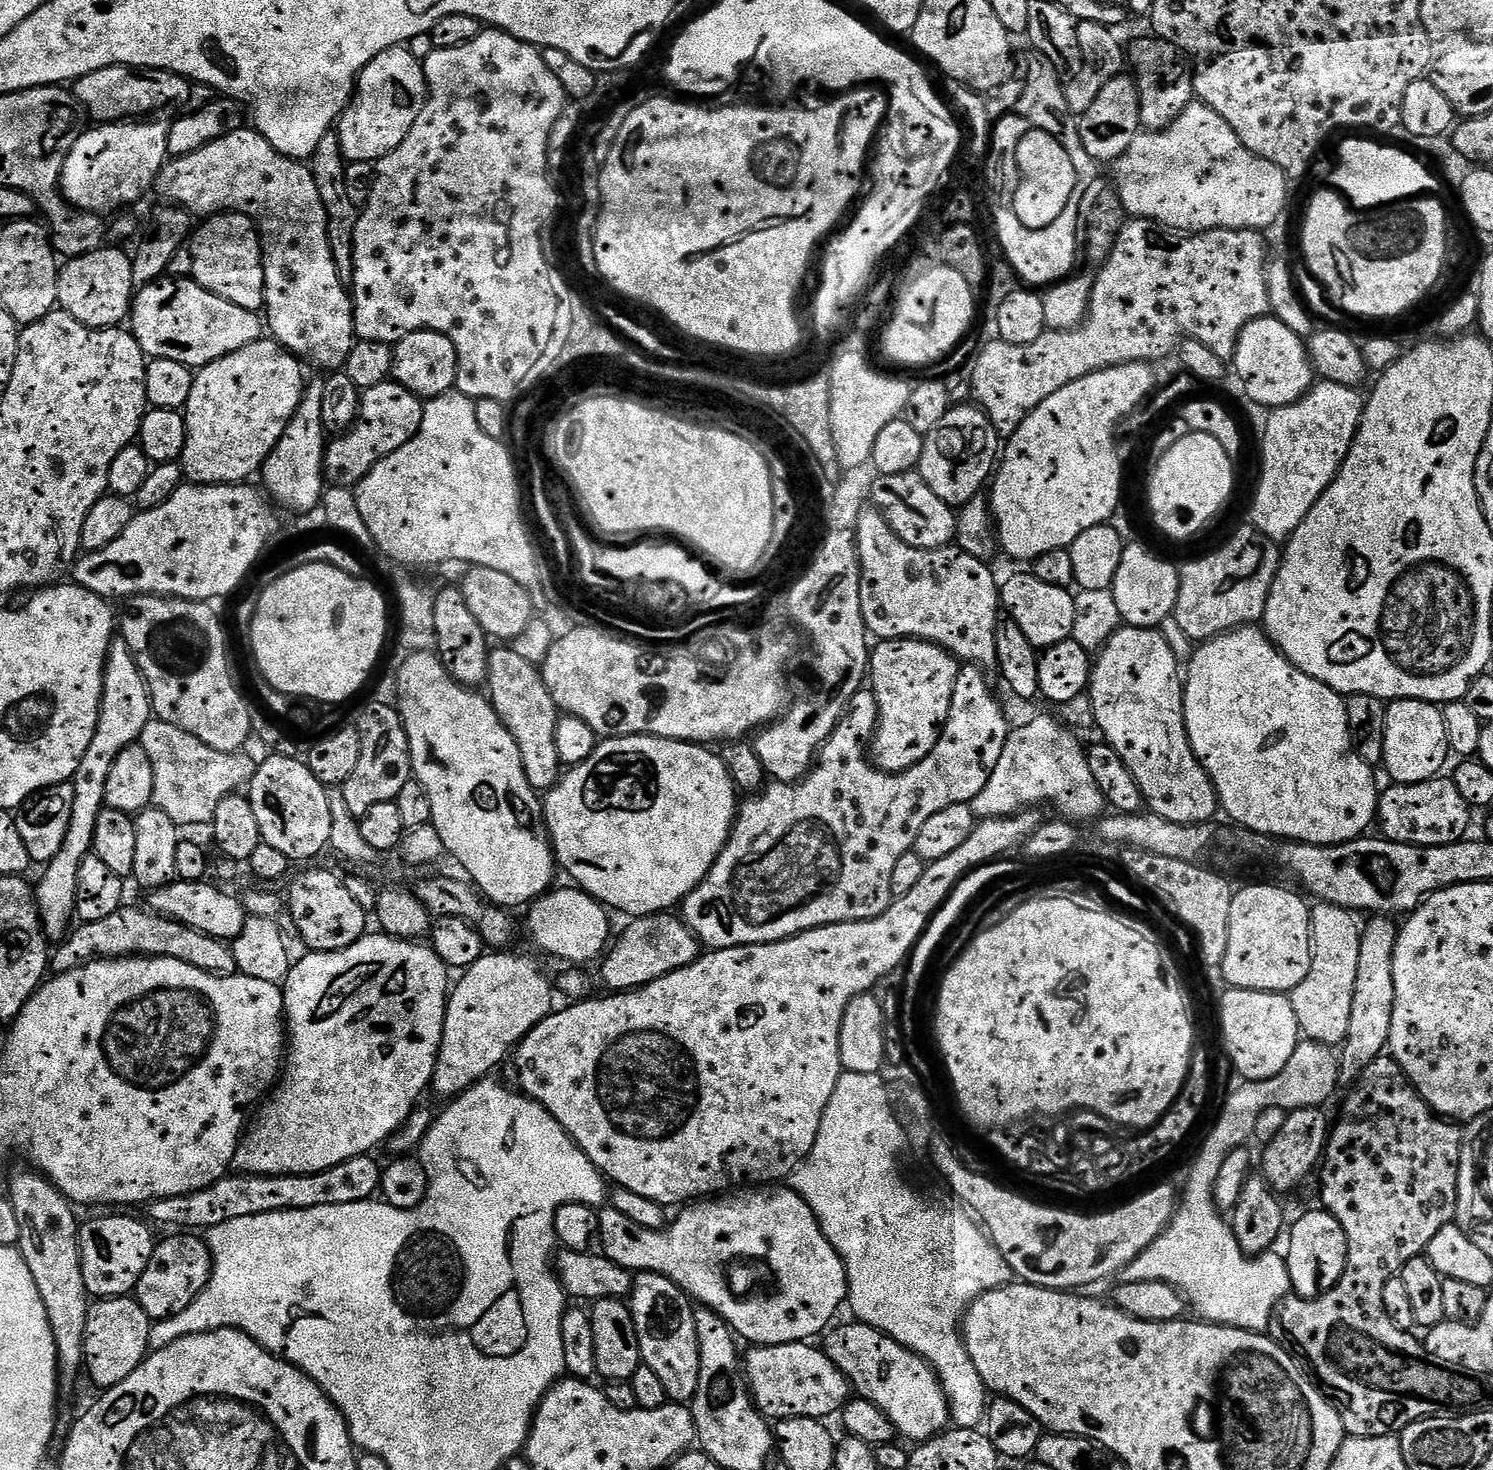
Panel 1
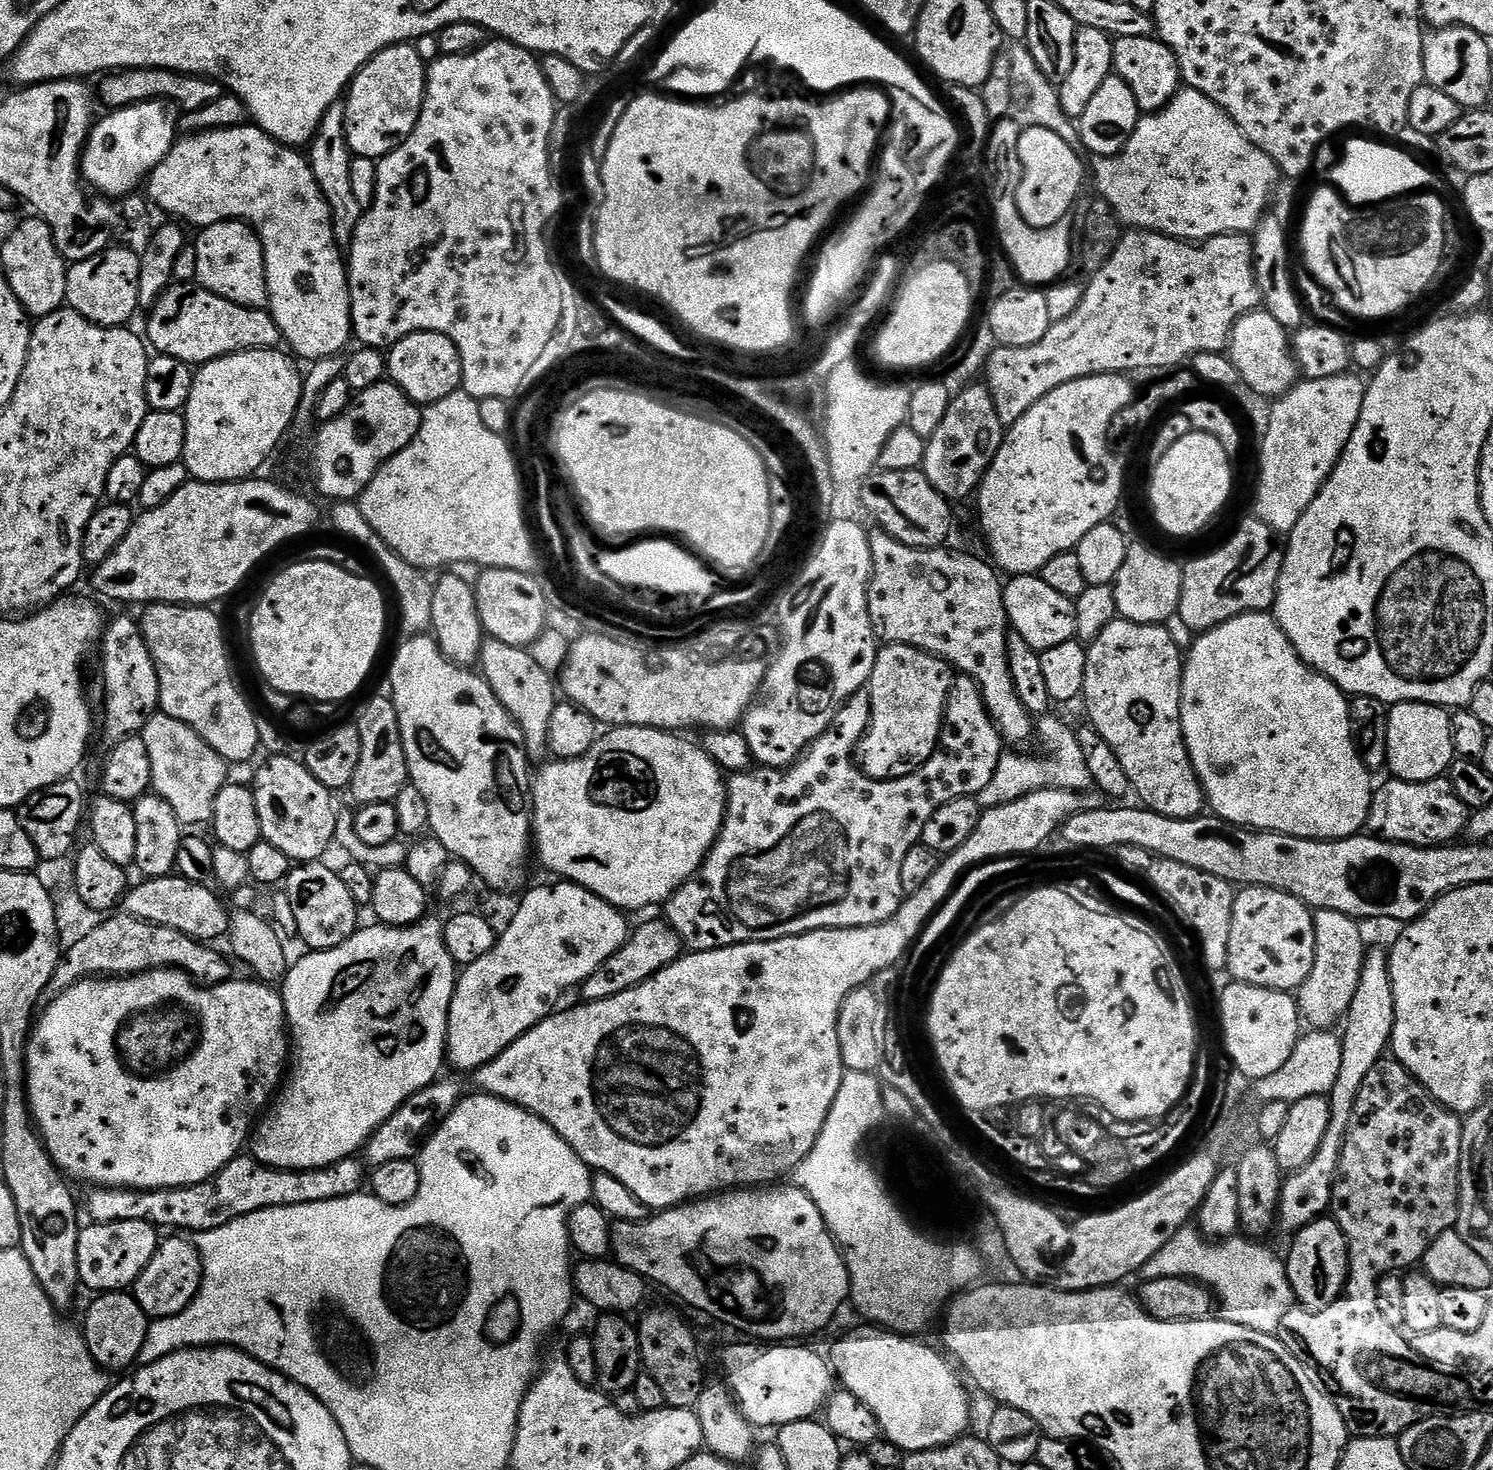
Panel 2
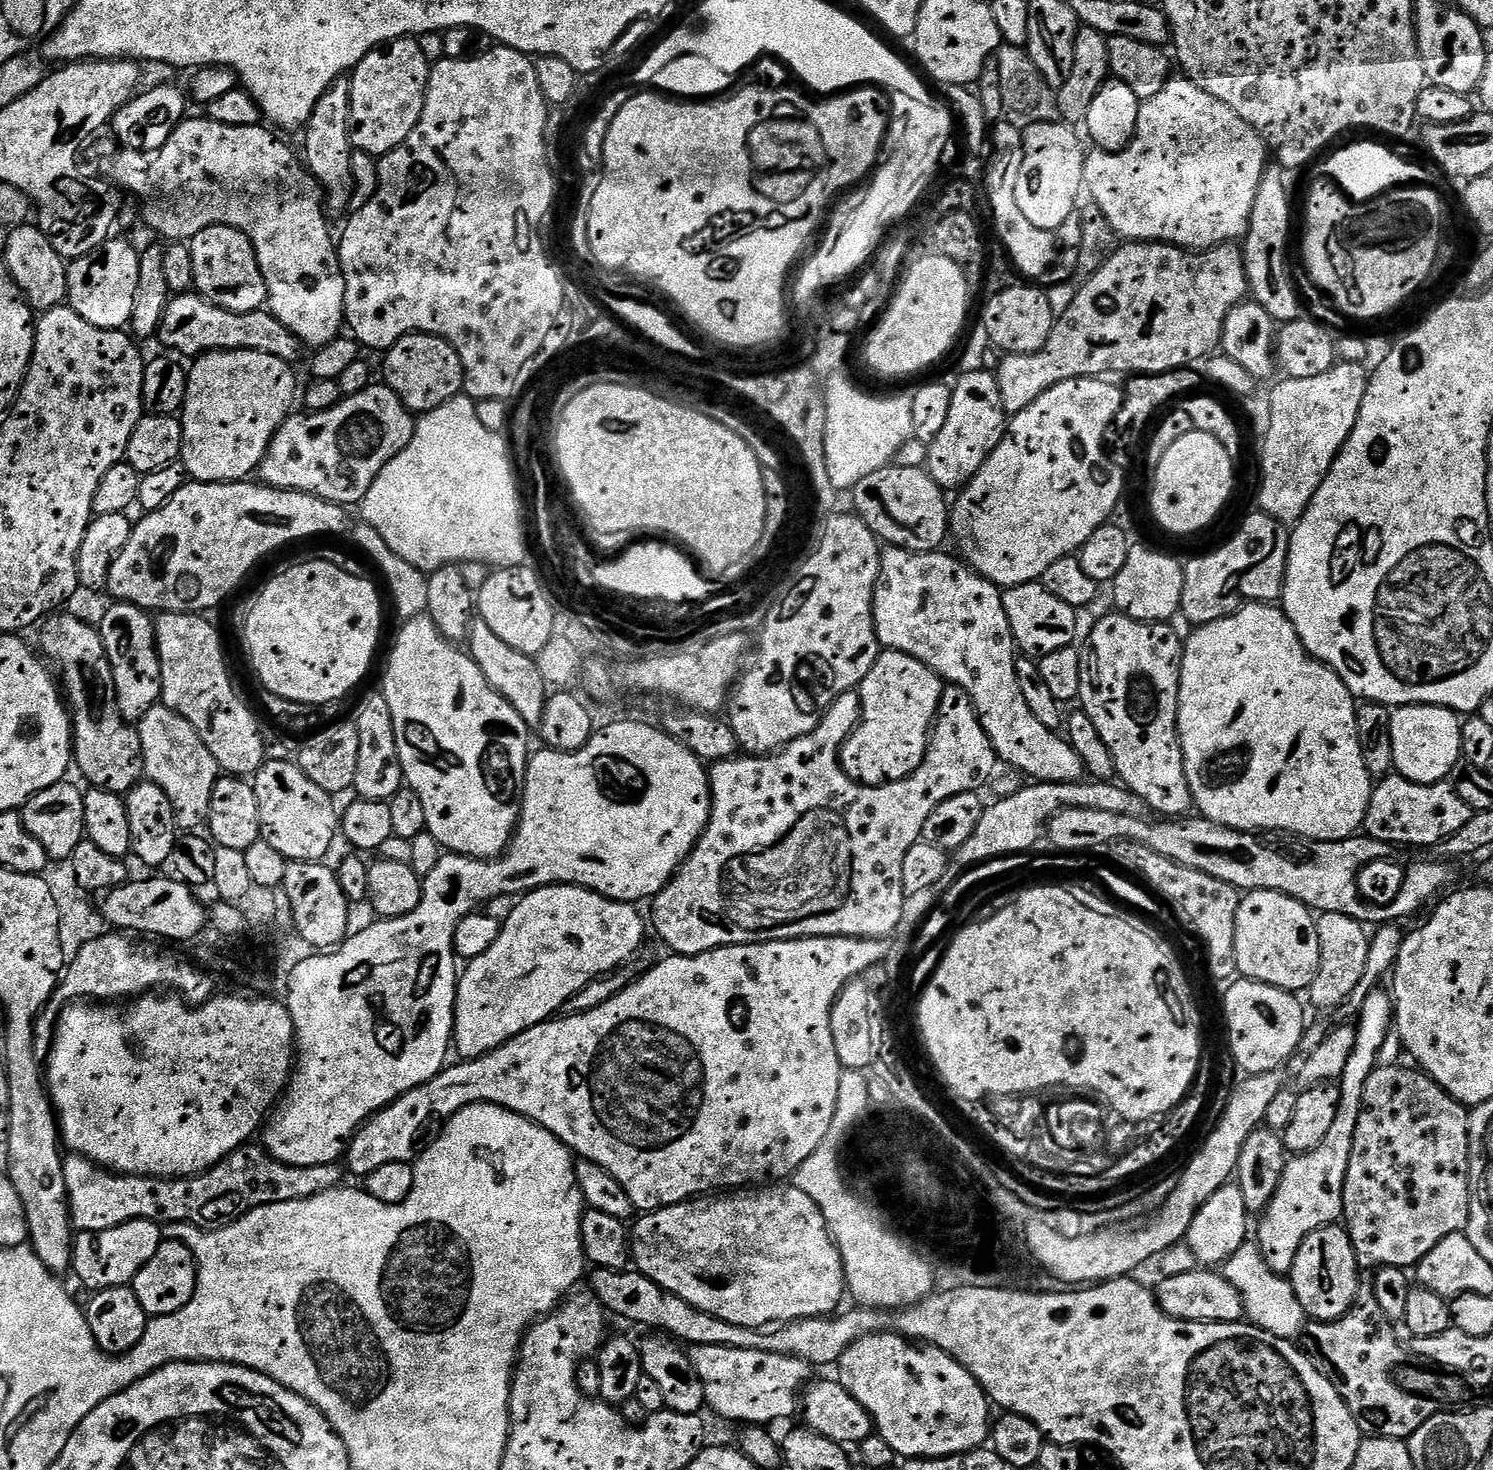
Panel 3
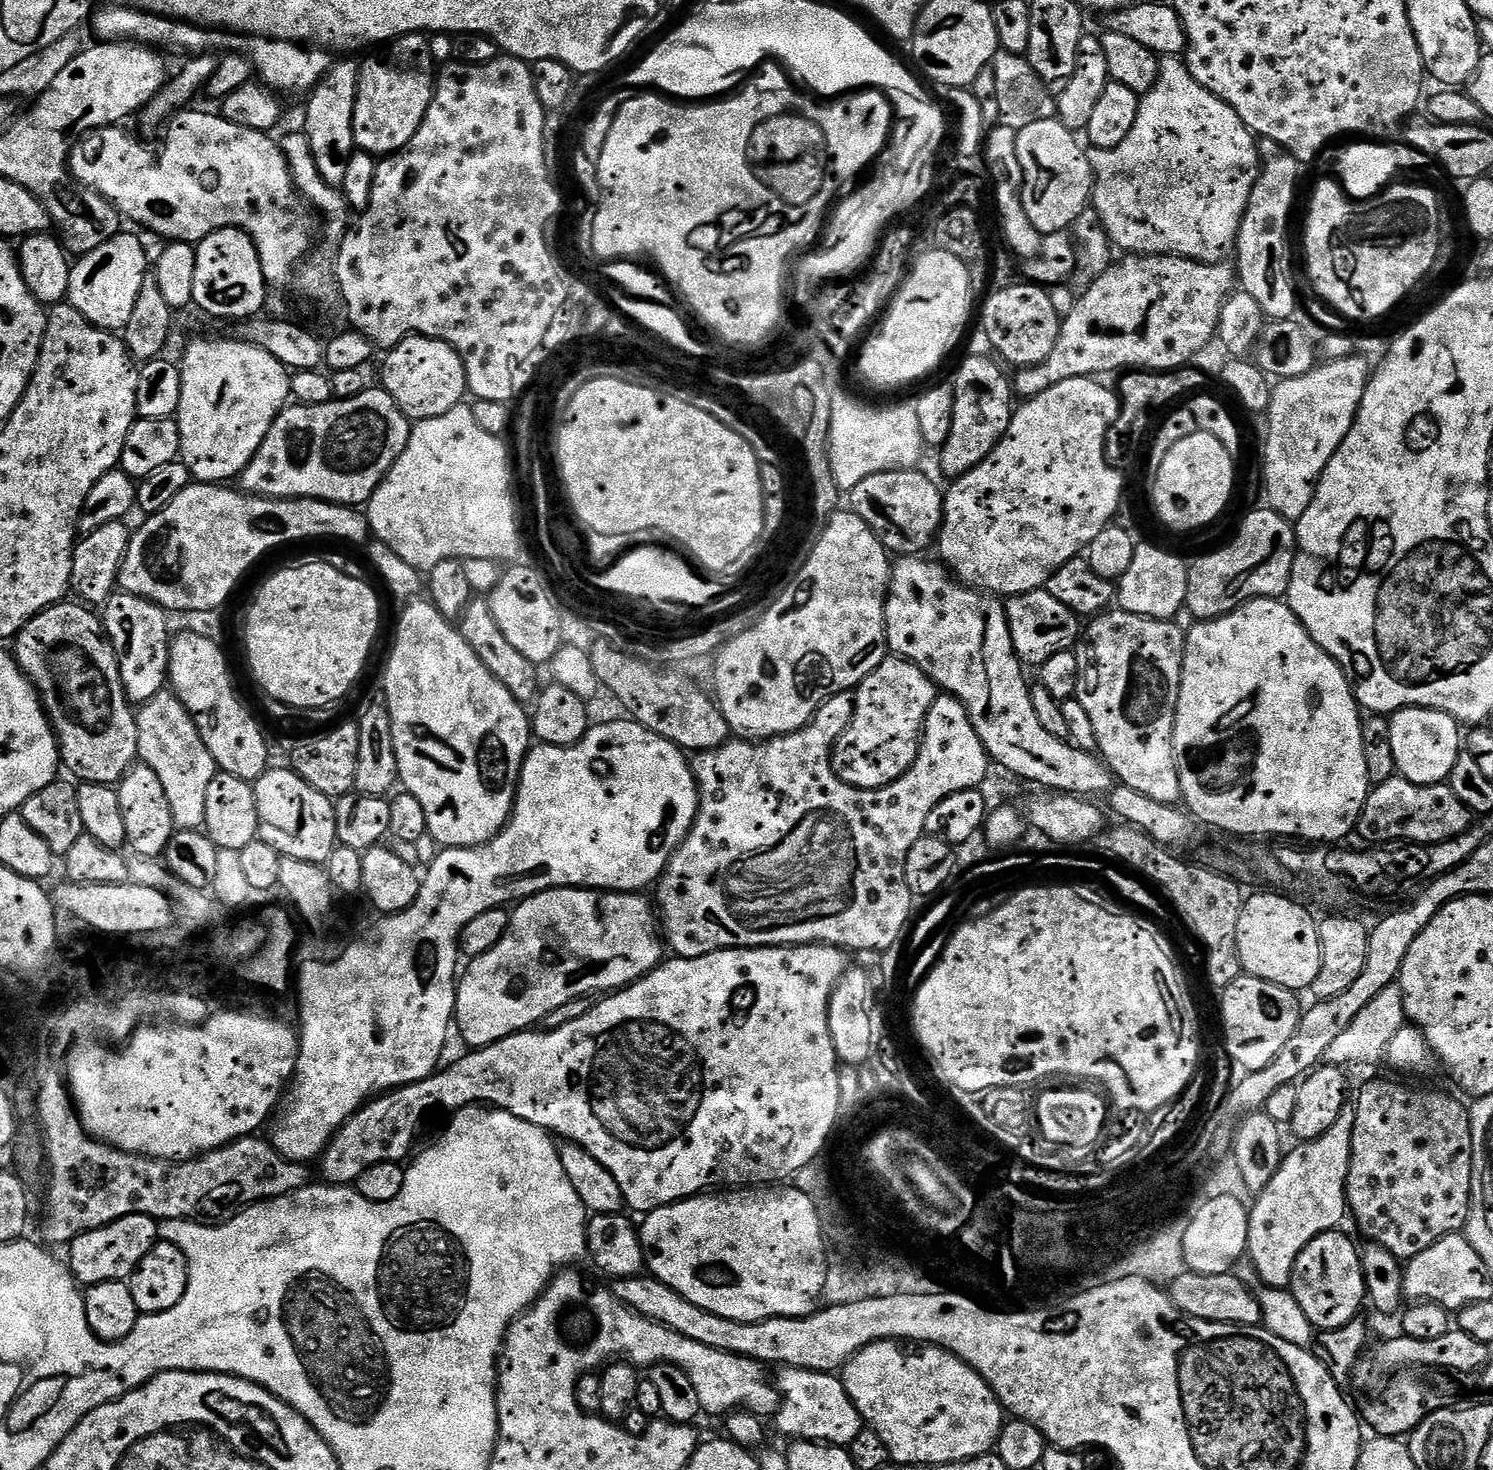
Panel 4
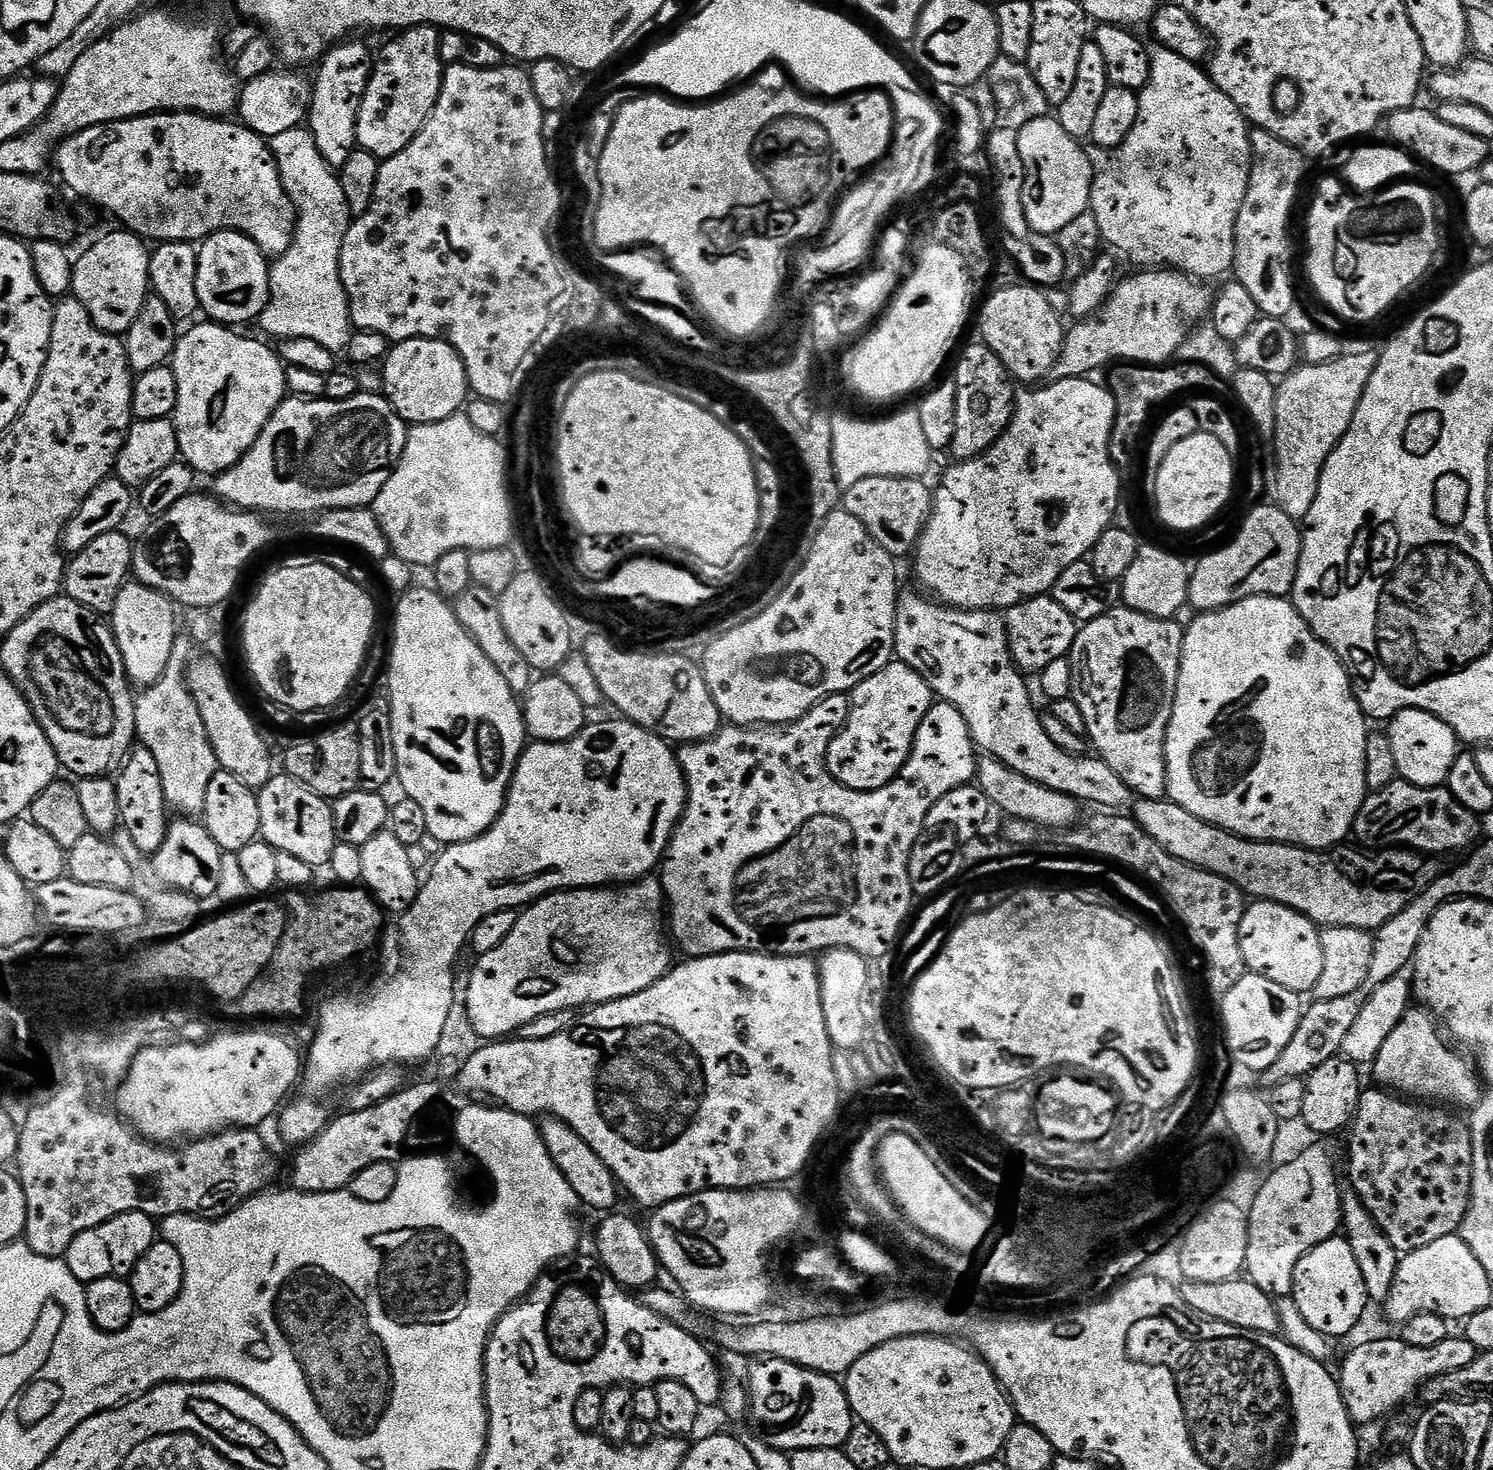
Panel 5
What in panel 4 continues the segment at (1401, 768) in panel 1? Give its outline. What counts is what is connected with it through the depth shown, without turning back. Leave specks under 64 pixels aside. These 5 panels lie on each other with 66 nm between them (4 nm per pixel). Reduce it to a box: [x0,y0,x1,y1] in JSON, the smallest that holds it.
[1390,708,1462,784]

